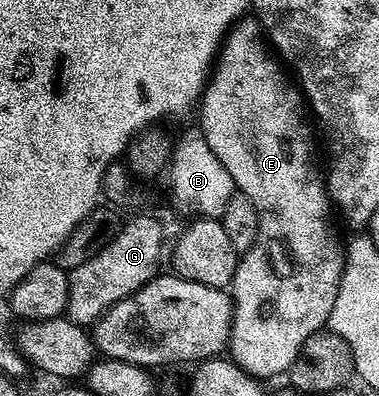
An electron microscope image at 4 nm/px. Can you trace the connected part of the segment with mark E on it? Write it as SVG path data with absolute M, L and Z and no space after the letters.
M244 16L232 25L221 43L217 61L214 63L209 75L209 81L197 106L197 111L199 110L199 122L197 122L197 126L198 129L203 131L203 139L209 144L213 156L217 156L217 160L221 160L221 164L225 164L229 176L235 182L236 191L249 196L249 200L253 200L253 208L257 208L257 212L259 213L259 234L255 238L255 243L240 257L239 266L235 269L235 275L229 287L229 293L233 303L229 354L245 373L260 380L271 378L274 374L286 375L290 371L292 364L297 360L297 356L301 352L305 340L309 340L309 336L319 333L320 330L324 329L330 323L333 304L337 300L337 292L343 279L343 268L345 265L345 246L342 241L339 243L339 234L335 231L334 224L331 223L333 203L331 201L331 195L327 190L325 174L322 169L318 170L315 167L315 146L311 143L311 130L307 127L308 111L305 109L305 95L302 89L293 81L292 75L281 65L280 59L275 56L270 58L267 55L269 46L264 41L264 38L265 31L259 25L258 18L254 16Z

